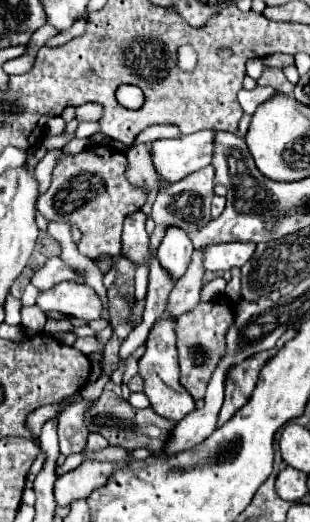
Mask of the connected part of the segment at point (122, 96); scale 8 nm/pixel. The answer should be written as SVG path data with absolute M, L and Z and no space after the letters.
M122 84L116 92L116 98L118 102L124 106L124 108L130 108L130 110L138 110L142 108L144 104L144 94L138 86L128 86L128 84Z

